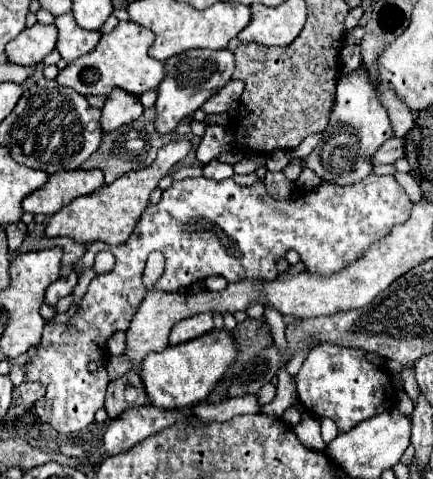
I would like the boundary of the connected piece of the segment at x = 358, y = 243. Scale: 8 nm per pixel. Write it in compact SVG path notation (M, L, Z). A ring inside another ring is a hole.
M370 174L368 178L352 184L352 186L336 186L332 182L324 182L314 190L302 192L296 190L288 200L274 200L268 196L266 186L262 180L258 180L252 186L238 186L232 178L216 182L210 178L184 178L180 182L172 182L168 190L162 192L162 200L158 204L148 204L142 218L138 220L132 236L128 242L120 246L110 246L104 242L94 242L86 250L84 258L74 266L78 272L82 268L92 268L94 258L98 252L108 250L114 254L116 264L110 272L96 274L84 294L84 298L78 302L74 316L64 324L48 322L42 334L42 342L36 346L36 354L24 364L26 380L28 382L40 382L46 388L46 394L36 400L34 414L40 418L40 422L50 424L56 432L68 436L84 430L88 424L94 422L94 414L98 408L104 406L104 394L106 386L110 382L106 372L106 342L108 338L118 330L128 330L140 302L146 296L146 288L142 284L142 272L146 266L146 258L152 250L158 250L166 258L164 274L158 280L160 290L176 292L184 286L190 286L198 280L206 280L212 274L222 274L228 282L236 282L242 278L264 278L274 280L278 276L276 262L286 256L288 250L296 250L306 264L308 272L312 274L334 274L342 270L348 262L356 260L372 242L384 238L392 226L404 224L410 216L412 200L404 192L404 188L396 182L394 176L376 176ZM90 362L100 362L96 372L88 370Z

